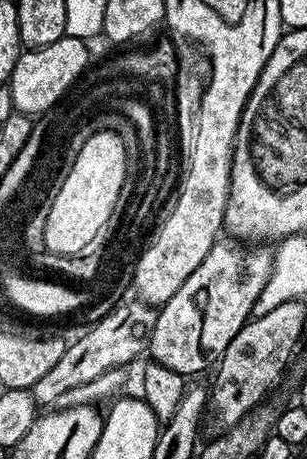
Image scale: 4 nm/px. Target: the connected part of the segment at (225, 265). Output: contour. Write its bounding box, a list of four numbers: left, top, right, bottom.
[150,244,274,378]

